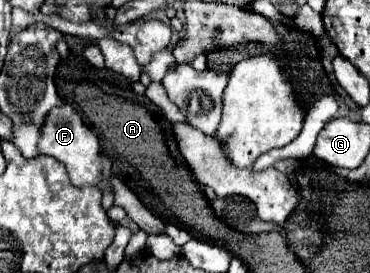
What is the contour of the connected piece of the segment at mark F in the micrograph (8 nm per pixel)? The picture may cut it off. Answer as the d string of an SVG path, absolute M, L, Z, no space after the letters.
M71 105L51 109L51 113L47 115L47 121L43 125L43 137L39 141L39 151L43 155L49 155L49 157L55 157L57 161L61 161L75 187L99 187L101 191L105 191L105 189L113 191L111 177L107 177L103 181L103 165L99 159L99 139L95 137L95 133L89 127L83 125L81 117L75 113L75 109Z

